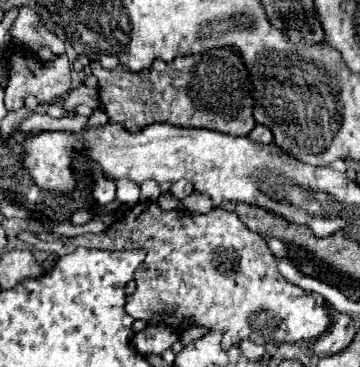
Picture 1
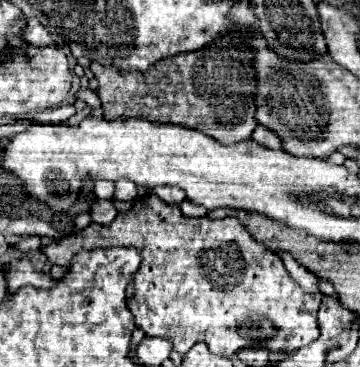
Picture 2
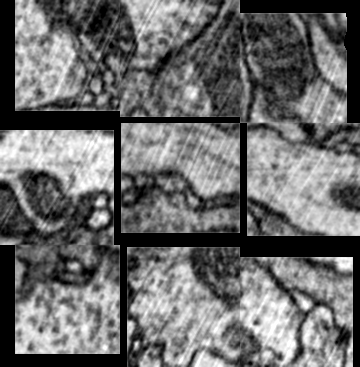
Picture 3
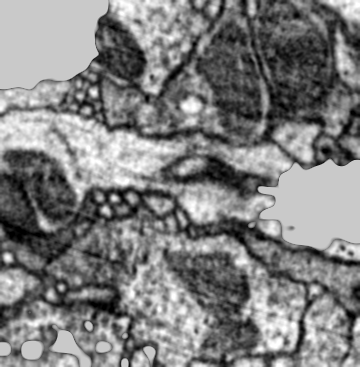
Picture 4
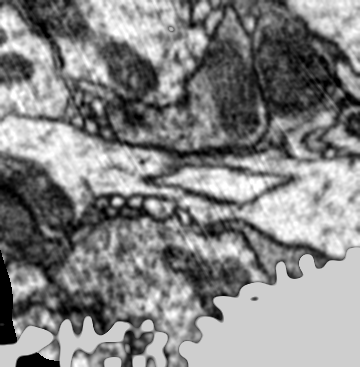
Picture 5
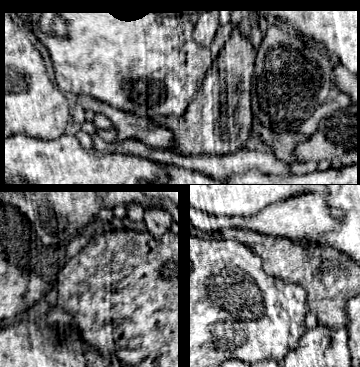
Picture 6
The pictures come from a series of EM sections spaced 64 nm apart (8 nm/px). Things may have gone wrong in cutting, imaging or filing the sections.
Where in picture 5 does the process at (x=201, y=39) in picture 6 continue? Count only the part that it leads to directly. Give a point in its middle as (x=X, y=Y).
(x=203, y=6)

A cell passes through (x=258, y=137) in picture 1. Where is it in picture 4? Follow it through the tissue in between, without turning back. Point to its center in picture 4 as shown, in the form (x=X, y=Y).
(x=296, y=140)

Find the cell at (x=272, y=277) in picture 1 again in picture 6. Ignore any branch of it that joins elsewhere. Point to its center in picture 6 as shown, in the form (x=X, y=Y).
(x=208, y=291)

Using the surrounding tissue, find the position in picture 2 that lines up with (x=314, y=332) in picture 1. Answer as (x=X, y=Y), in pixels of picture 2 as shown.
(x=318, y=334)

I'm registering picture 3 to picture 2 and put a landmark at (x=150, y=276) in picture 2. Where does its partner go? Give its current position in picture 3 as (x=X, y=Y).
(x=155, y=278)

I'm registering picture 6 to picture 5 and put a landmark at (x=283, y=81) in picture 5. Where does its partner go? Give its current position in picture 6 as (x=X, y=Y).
(x=279, y=82)

